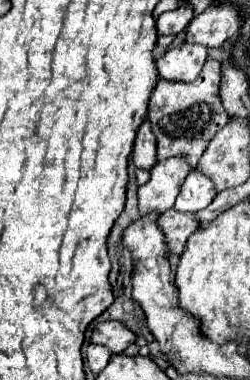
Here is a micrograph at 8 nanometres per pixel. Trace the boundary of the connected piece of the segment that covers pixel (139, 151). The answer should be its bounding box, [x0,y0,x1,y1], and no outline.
[133,120,157,170]

